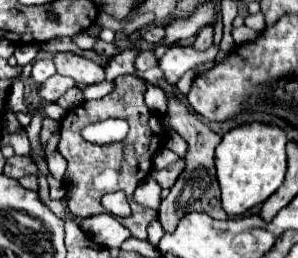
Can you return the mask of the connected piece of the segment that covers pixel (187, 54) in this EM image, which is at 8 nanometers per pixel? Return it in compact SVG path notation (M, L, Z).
M175 45L175 47L171 47L171 49L159 59L159 67L163 69L165 79L167 79L169 83L177 83L179 77L181 77L185 71L189 71L191 67L203 63L205 59L213 59L215 55L217 55L217 49L215 49L215 47L207 49L207 53L199 53L199 51L195 51L193 47L179 47L179 45Z

